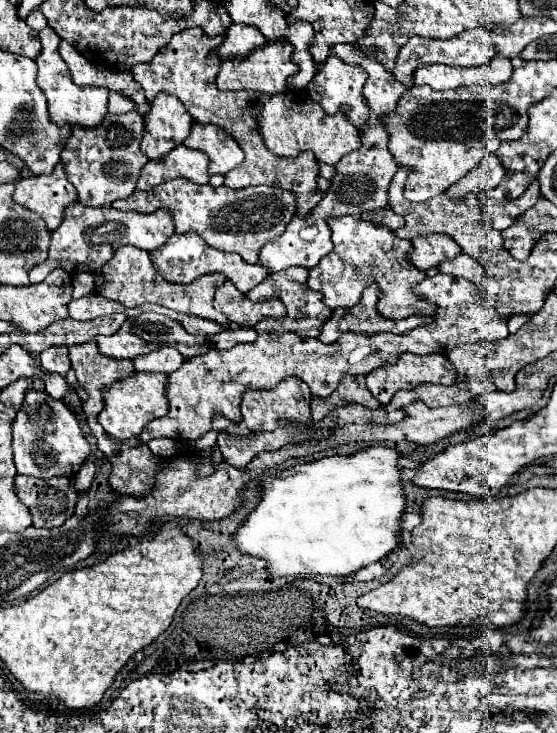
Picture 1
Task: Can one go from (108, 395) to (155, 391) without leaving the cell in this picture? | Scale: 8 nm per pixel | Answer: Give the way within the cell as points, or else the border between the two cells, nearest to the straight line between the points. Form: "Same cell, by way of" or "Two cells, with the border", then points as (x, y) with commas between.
Same cell, by way of (133, 400)

